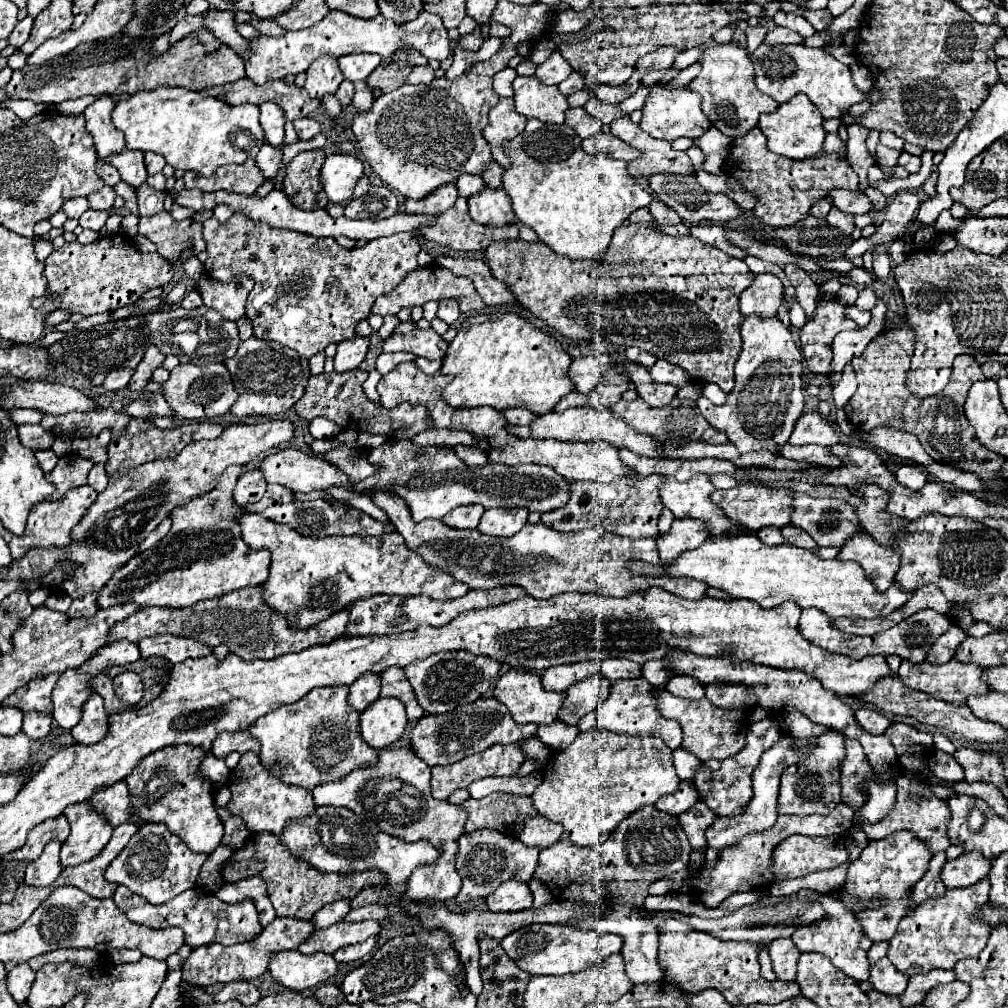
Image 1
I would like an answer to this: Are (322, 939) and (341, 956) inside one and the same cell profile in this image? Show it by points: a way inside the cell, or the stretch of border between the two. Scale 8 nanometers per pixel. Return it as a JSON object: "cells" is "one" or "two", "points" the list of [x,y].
{"cells":"two","points":[[333,955],[337,950],[339,950],[339,948],[344,948],[345,946],[365,942],[365,940],[368,940],[370,937],[378,936]]}

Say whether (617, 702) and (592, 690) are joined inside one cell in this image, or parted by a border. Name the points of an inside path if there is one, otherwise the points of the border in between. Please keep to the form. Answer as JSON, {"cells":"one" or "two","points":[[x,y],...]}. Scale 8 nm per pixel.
{"cells":"two","points":[[577,725],[585,714],[593,712],[593,710],[599,708],[607,700],[610,696],[612,683]]}

